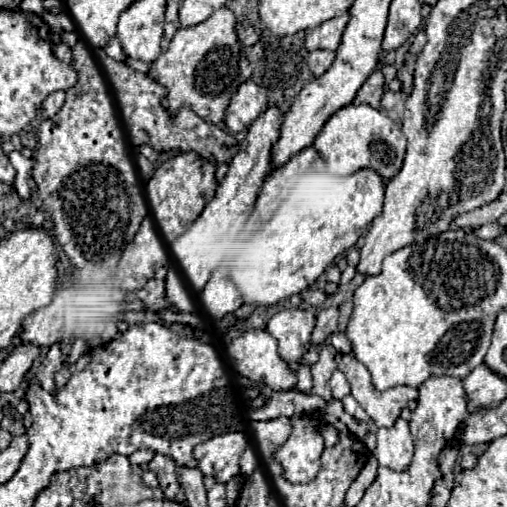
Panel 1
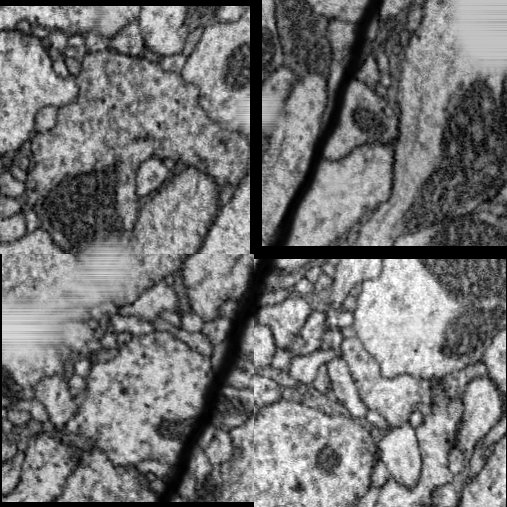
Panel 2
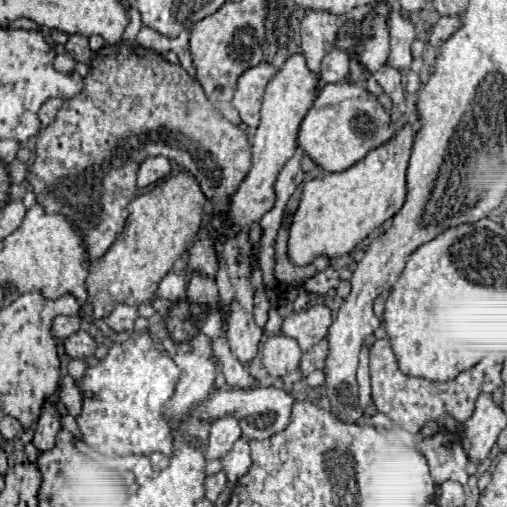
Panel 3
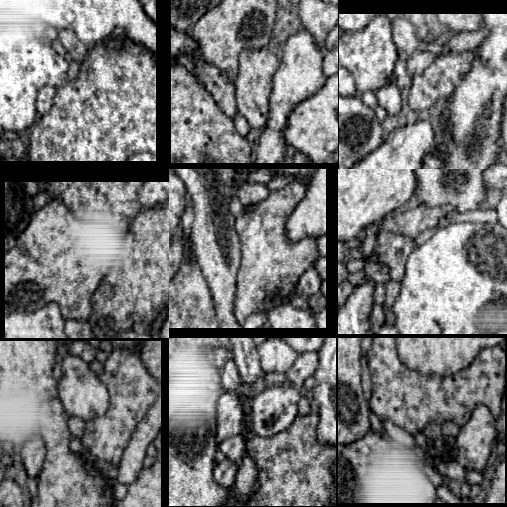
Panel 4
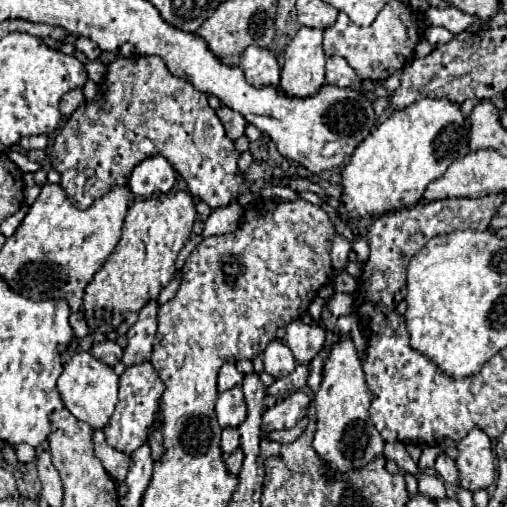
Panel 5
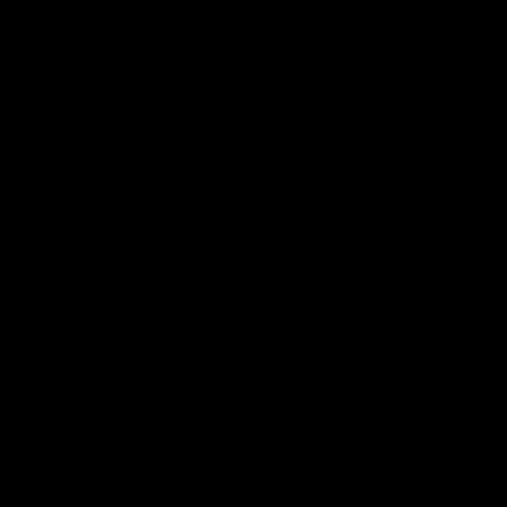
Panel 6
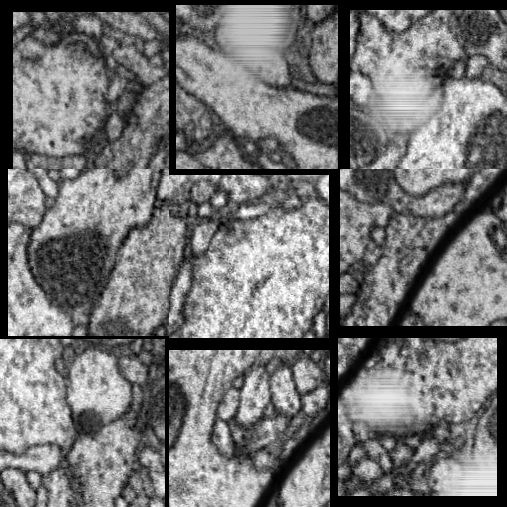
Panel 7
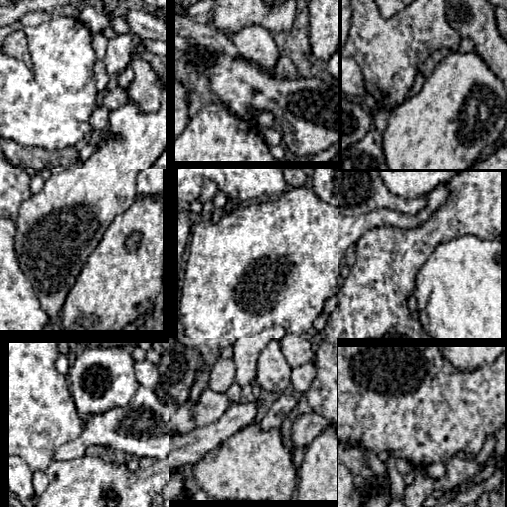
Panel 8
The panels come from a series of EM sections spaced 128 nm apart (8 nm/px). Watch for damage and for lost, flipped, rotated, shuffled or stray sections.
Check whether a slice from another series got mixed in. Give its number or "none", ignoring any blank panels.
none

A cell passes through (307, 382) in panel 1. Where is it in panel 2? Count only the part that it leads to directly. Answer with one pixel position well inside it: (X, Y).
(304, 368)

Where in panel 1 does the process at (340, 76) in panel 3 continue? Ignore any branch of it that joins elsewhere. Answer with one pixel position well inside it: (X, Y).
(320, 61)

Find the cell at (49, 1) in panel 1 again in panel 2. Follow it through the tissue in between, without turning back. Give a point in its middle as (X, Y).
(95, 42)

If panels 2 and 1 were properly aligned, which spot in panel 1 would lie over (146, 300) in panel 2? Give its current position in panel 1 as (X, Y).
(145, 293)

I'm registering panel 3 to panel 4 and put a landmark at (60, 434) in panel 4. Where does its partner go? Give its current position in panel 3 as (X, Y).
(69, 431)

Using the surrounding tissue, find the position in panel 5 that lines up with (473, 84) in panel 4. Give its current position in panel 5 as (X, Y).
(472, 71)

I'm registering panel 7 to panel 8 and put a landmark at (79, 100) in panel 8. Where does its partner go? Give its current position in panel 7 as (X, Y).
(98, 115)

